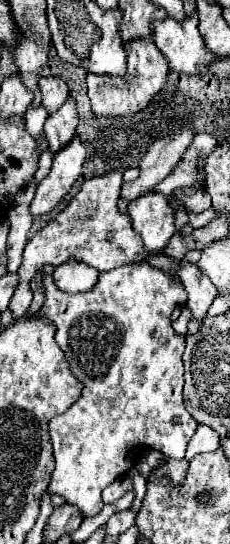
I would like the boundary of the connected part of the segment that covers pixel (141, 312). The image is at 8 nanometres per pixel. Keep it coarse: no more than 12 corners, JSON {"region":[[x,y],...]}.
{"region":[[148,263],[38,315],[84,385],[48,491],[84,517],[142,447],[184,459],[186,291]]}

